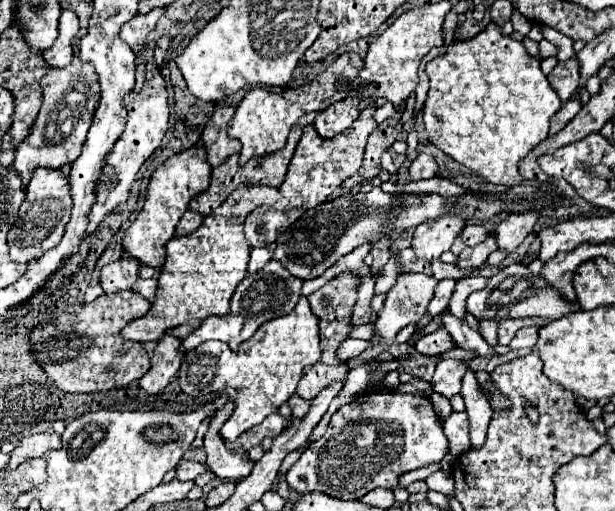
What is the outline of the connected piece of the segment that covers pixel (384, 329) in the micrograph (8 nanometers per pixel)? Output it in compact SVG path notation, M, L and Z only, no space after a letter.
M403 274L399 276L397 284L387 292L385 308L375 320L375 336L369 340L369 348L375 346L391 346L395 342L397 332L407 324L419 324L419 320L427 312L427 304L433 298L433 290L437 286L437 278L425 276L425 274Z

